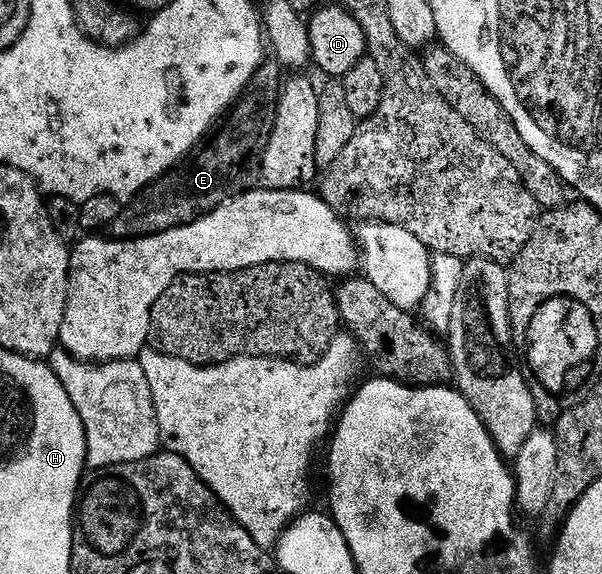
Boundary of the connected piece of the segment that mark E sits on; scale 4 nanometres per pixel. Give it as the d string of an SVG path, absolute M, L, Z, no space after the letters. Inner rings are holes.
M277 62L263 63L225 119L177 167L133 197L110 224L109 235L116 240L139 240L141 236L155 236L191 224L208 215L225 200L251 191L262 162L262 152L268 146L274 129L283 83L282 65Z

